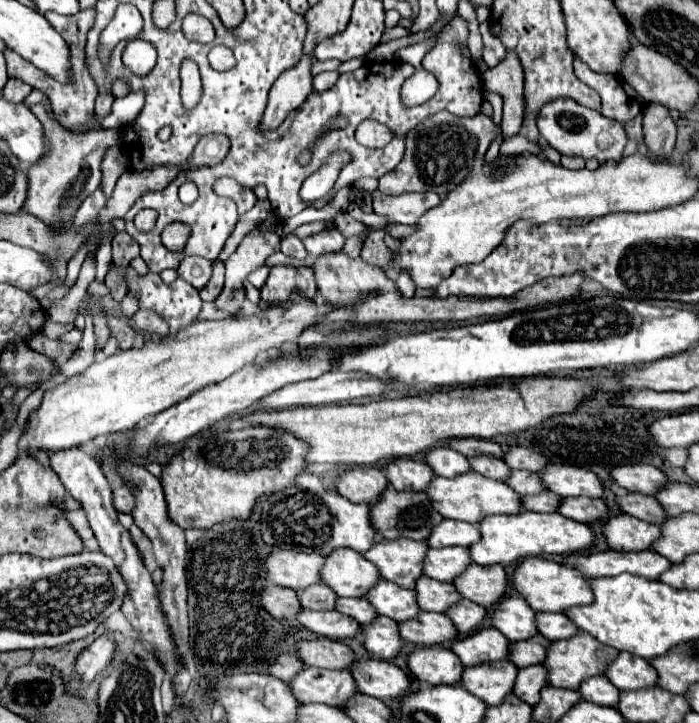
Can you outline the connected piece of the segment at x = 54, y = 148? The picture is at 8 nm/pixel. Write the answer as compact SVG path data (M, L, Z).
M59 123L43 125L47 141L51 141L51 157L39 161L39 165L27 171L29 197L25 211L33 213L47 225L71 225L73 213L79 209L85 197L89 197L101 183L103 153L121 143L121 129L97 129L83 135L67 133Z

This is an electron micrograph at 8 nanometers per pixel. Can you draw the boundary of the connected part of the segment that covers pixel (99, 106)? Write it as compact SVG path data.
M99 93L97 101L95 101L95 115L99 115L99 117L107 115L111 111L113 101L115 101L115 97L111 93Z

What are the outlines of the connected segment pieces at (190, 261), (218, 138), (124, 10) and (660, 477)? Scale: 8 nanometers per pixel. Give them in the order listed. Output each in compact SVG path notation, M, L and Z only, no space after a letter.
M185 257L177 271L179 271L179 277L189 281L193 287L203 289L203 285L207 285L207 281L211 278L212 264L213 262L209 259Z
M211 133L199 139L193 155L189 157L189 165L191 167L209 167L209 165L217 165L225 159L227 151L231 147L231 141L227 135L219 135L219 133Z
M119 5L113 21L109 27L101 33L101 47L99 47L100 60L104 65L109 62L109 51L121 41L121 39L133 39L139 37L143 27L143 19L139 11L133 5Z
M647 463L613 467L611 479L623 489L633 493L643 493L643 495L655 495L667 483L665 475L655 465L647 465Z

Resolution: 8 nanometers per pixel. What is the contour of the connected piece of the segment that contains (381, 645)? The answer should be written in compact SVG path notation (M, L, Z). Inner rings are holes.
M375 617L369 625L361 627L361 635L363 635L363 647L373 657L393 659L399 653L401 637L397 621L391 621L389 617Z

